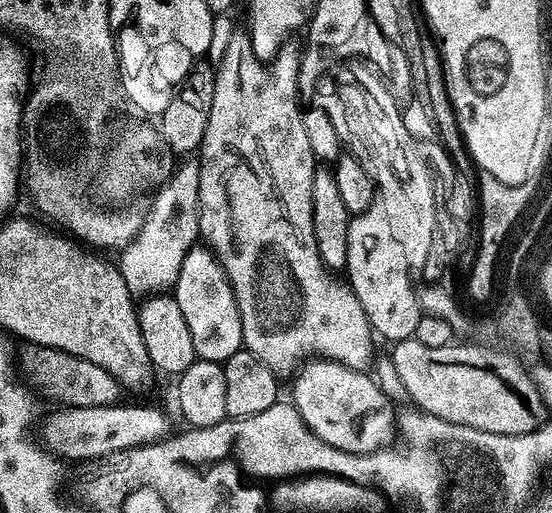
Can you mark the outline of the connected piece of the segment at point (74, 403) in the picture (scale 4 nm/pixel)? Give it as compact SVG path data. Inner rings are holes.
M24 343L18 351L18 367L33 392L65 407L110 407L121 402L122 386L102 365L74 357L65 351L43 347L37 343Z

